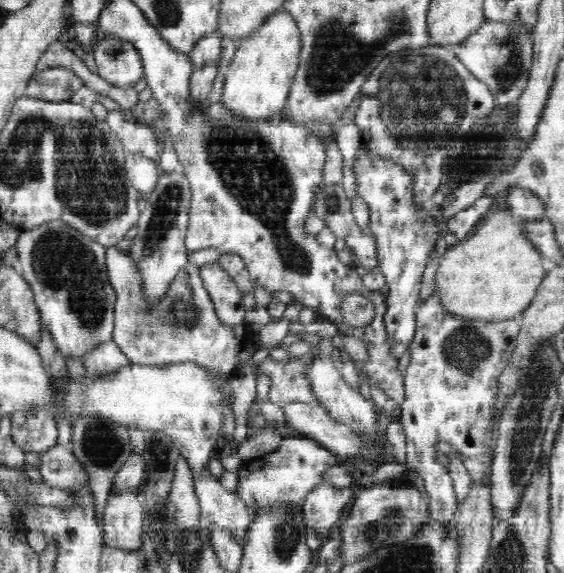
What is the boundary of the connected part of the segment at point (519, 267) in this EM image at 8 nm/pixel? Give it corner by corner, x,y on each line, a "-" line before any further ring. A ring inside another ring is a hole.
500,199
469,237
447,247
436,272
436,292
449,315
461,320
484,320
495,323
514,318
517,313
523,313
532,303
547,272
542,254
520,231
520,222
523,220
521,216
512,214

